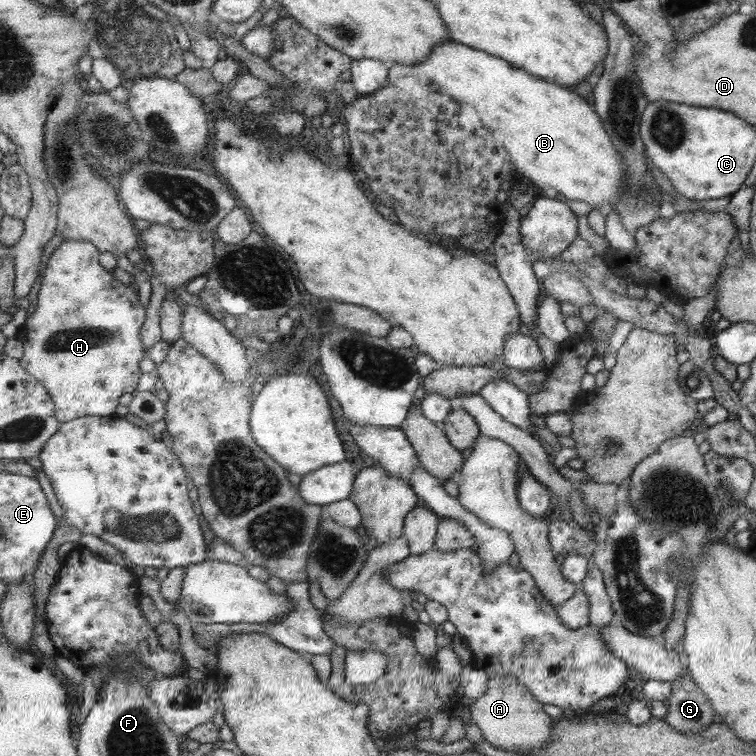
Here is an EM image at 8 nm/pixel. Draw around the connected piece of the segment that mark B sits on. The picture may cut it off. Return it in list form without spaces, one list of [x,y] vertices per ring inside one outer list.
[[[453,40],[439,44],[424,62],[412,66],[390,66],[390,82],[407,76],[428,77],[438,83],[439,90],[450,95],[455,102],[474,106],[482,116],[486,128],[503,138],[503,146],[511,150],[511,160],[516,164],[518,172],[522,172],[537,188],[546,189],[550,193],[559,192],[568,200],[582,200],[590,204],[593,210],[597,210],[597,206],[601,206],[601,210],[607,210],[607,204],[619,202],[625,182],[622,156],[611,142],[603,120],[578,94],[560,88],[559,84],[550,84],[545,79],[532,76],[519,67],[512,68],[509,62],[488,54],[487,51],[476,50],[475,47],[464,46]]]

